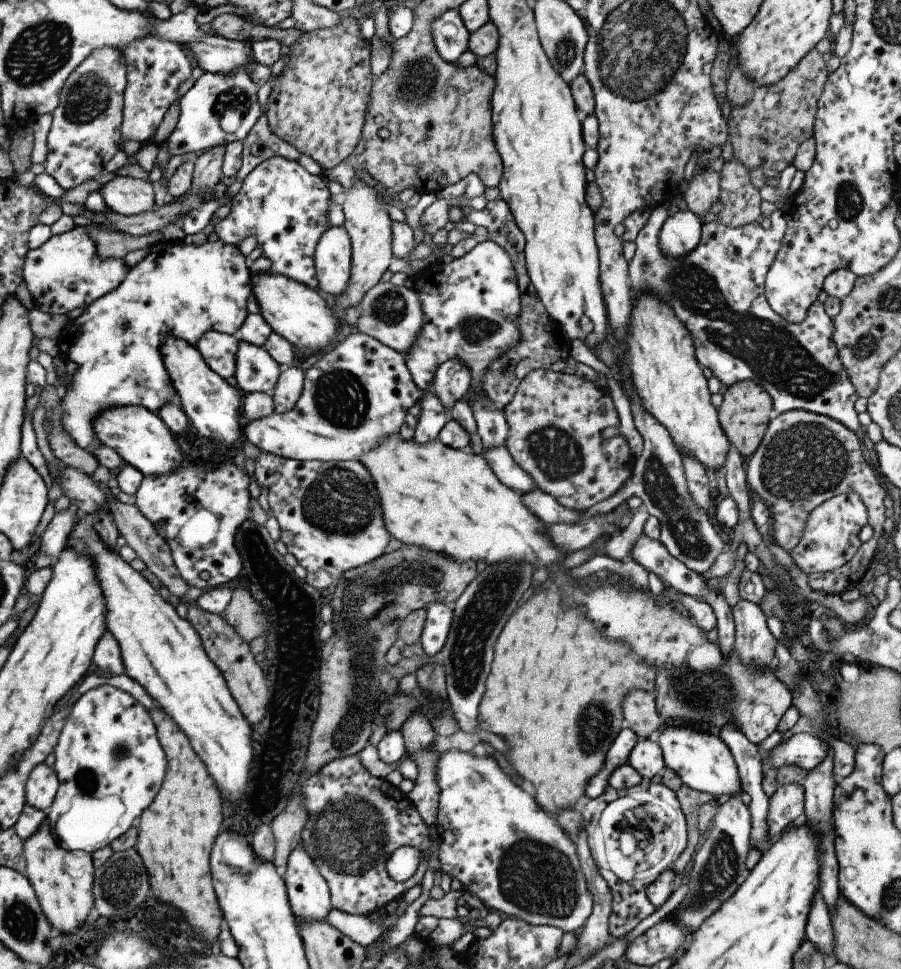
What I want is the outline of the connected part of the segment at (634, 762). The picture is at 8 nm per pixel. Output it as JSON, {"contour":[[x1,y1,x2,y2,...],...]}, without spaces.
{"contour":[[639,739,630,753,628,764,642,776,651,780,665,768,663,752,659,744,650,739]]}

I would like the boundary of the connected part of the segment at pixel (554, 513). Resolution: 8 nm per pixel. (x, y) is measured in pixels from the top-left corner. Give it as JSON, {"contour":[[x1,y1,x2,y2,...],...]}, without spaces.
{"contour":[[538,487,520,494,522,504,544,524,570,524,581,517,582,512,563,507,553,496]]}

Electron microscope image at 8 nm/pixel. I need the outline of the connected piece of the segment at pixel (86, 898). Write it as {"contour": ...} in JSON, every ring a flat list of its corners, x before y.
{"contour":[[47,819,34,834,23,841,23,853,26,859,27,879,32,883,42,912,53,926,55,934,73,934,81,928,94,907,93,882,95,868,92,854,86,851,69,851,62,848,52,834]]}

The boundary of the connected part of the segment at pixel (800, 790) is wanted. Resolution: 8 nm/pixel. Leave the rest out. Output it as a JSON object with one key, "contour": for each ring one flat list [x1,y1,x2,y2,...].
{"contour":[[790,783,775,791,769,799,768,830,769,839,775,843,784,828,795,824,805,812,805,788,803,783]]}

